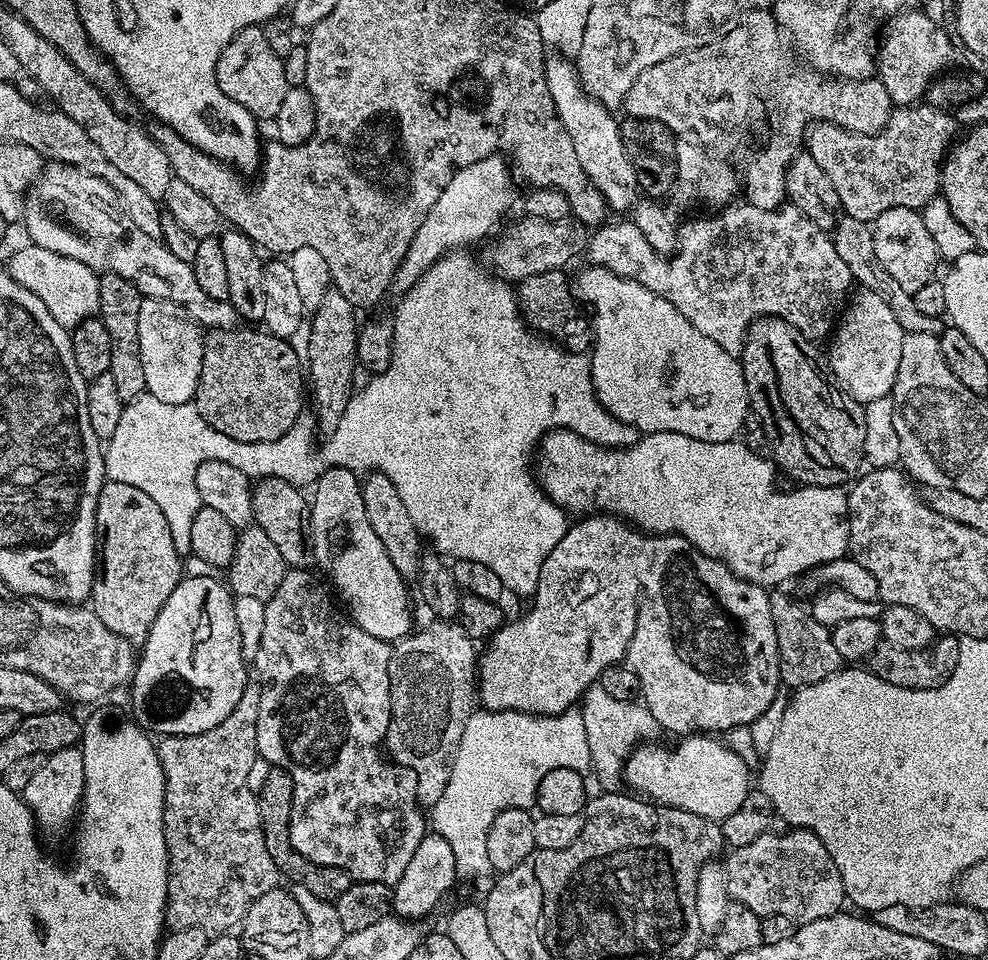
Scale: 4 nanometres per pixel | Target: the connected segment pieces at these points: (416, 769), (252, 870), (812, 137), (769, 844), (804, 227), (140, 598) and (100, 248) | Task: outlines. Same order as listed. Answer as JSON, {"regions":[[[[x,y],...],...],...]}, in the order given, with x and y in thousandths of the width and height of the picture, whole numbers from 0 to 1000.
{"regions":[[[[436,648],[429,655],[418,657],[409,664],[408,667],[400,668],[393,701],[395,702],[395,756],[392,765],[389,766],[389,775],[397,782],[396,791],[400,795],[406,796],[408,800],[415,802],[416,807],[423,815],[421,832],[425,834],[430,843],[435,844],[447,831],[448,824],[451,823],[451,815],[455,815],[455,802],[457,801],[457,790],[465,777],[469,761],[472,760],[473,750],[479,744],[484,733],[484,671],[478,664],[472,660],[472,656],[465,648]]],[[[253,710],[249,719],[245,719],[245,727],[229,752],[204,765],[168,767],[161,772],[160,782],[166,803],[166,872],[170,891],[166,960],[175,971],[199,967],[212,973],[234,972],[246,959],[255,941],[284,920],[283,907],[277,902],[277,894],[273,894],[273,885],[269,885],[260,826],[251,822],[255,799],[261,796],[259,754],[262,730],[262,711]]],[[[932,106],[911,110],[904,116],[892,138],[868,140],[849,133],[847,129],[826,127],[816,138],[816,161],[824,165],[828,173],[840,185],[844,198],[848,201],[853,224],[869,229],[886,231],[897,219],[906,217],[934,218],[936,213],[952,199],[951,176],[957,166],[957,159],[969,145],[970,128],[967,120]]],[[[814,863],[776,867],[763,873],[759,881],[740,884],[736,892],[737,932],[771,956],[793,952],[809,965],[844,954],[855,945],[852,910],[848,910],[840,885],[832,881],[832,873]]],[[[742,210],[724,223],[709,224],[713,225],[706,226],[705,229],[696,229],[693,233],[690,233],[690,236],[687,239],[688,252],[679,269],[666,265],[662,260],[662,256],[658,256],[658,252],[654,252],[650,240],[646,240],[646,235],[642,235],[639,228],[636,227],[629,228],[632,229],[629,233],[612,231],[606,234],[600,241],[603,243],[600,246],[598,243],[594,247],[593,267],[599,270],[596,272],[602,278],[617,281],[630,290],[638,290],[642,294],[646,294],[650,298],[657,300],[663,308],[674,310],[674,315],[678,315],[682,319],[682,323],[686,323],[692,328],[694,335],[698,335],[698,340],[703,340],[705,344],[711,344],[711,348],[715,348],[715,352],[720,352],[722,356],[727,356],[727,360],[731,360],[731,365],[735,365],[738,370],[743,372],[748,372],[749,368],[753,365],[753,353],[757,347],[757,341],[771,329],[786,329],[796,335],[800,335],[817,354],[823,356],[830,356],[830,353],[834,349],[835,353],[843,345],[848,330],[851,328],[852,322],[855,320],[856,314],[863,303],[864,293],[860,285],[860,280],[856,277],[856,273],[852,273],[848,260],[844,260],[844,252],[842,251],[841,245],[835,239],[828,236],[823,229],[816,227],[816,223],[812,223],[809,219],[801,215],[790,215],[783,219],[769,219],[754,210]]],[[[109,500],[99,515],[97,552],[101,555],[101,576],[97,600],[93,603],[91,632],[93,639],[115,660],[128,665],[135,673],[145,672],[150,657],[156,652],[160,635],[176,619],[176,610],[184,603],[184,581],[176,573],[176,560],[172,560],[172,548],[168,548],[168,535],[160,531],[156,519],[140,510],[140,506],[128,506],[128,502]]],[[[46,170],[35,192],[26,205],[26,230],[28,229],[27,249],[47,260],[55,260],[55,265],[67,265],[67,269],[79,269],[87,277],[91,277],[99,285],[114,283],[128,290],[142,303],[143,309],[151,313],[167,313],[176,315],[192,327],[192,331],[203,343],[234,342],[240,336],[241,330],[237,319],[230,313],[213,310],[204,298],[200,298],[200,290],[196,290],[196,281],[191,272],[176,269],[172,260],[159,247],[148,244],[130,226],[121,205],[103,185],[90,179],[76,175],[74,171]]]]}

